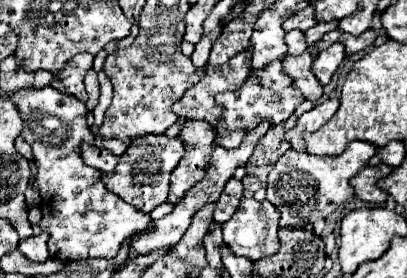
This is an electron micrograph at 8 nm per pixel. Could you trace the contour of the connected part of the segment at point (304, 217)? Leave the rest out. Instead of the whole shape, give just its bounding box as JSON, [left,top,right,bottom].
[266,142,376,228]

